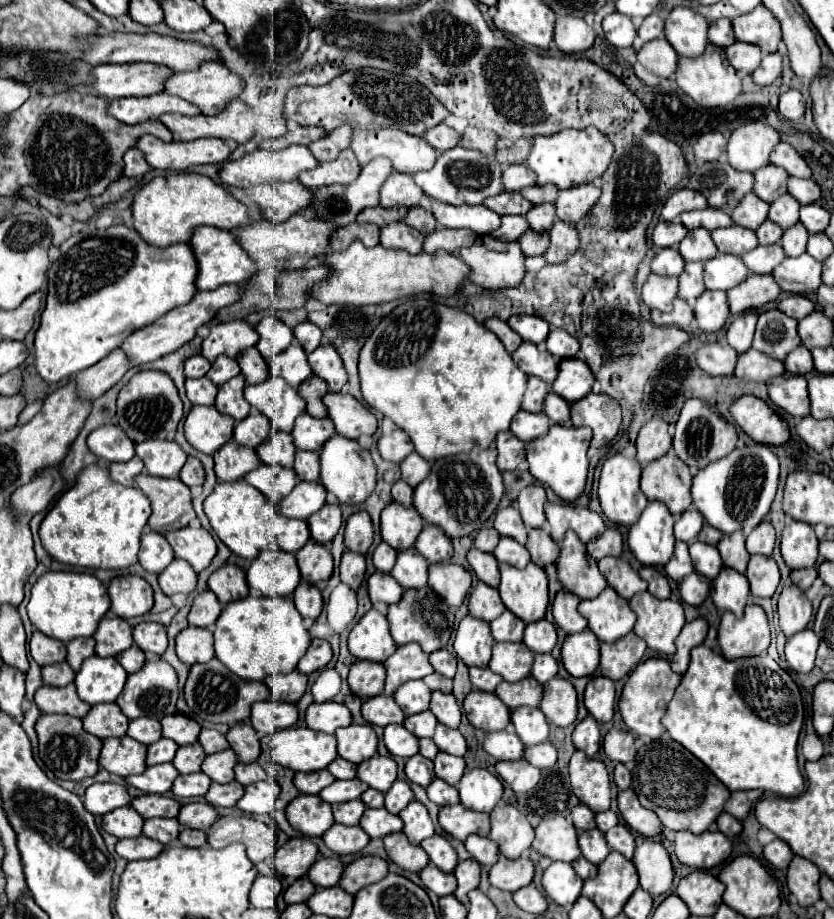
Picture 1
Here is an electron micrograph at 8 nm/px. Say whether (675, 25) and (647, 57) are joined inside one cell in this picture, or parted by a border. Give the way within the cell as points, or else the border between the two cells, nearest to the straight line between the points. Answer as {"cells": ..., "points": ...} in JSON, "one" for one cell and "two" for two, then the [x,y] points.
{"cells":"two","points":[[665,38],[666,40],[668,40],[668,42],[670,42],[672,48],[676,50],[679,57]]}

